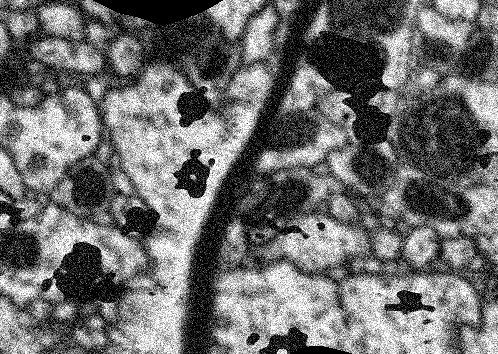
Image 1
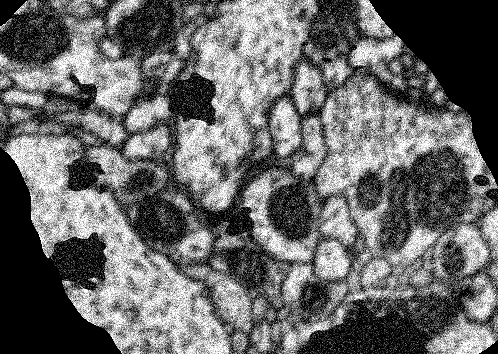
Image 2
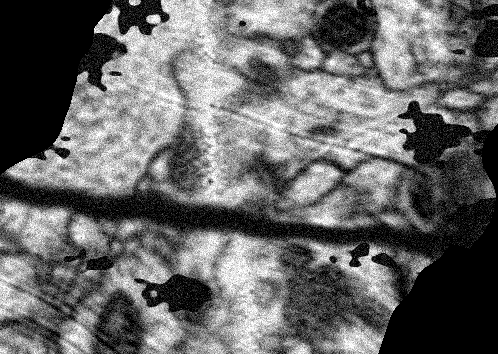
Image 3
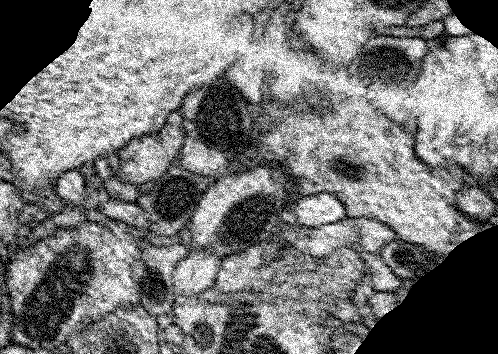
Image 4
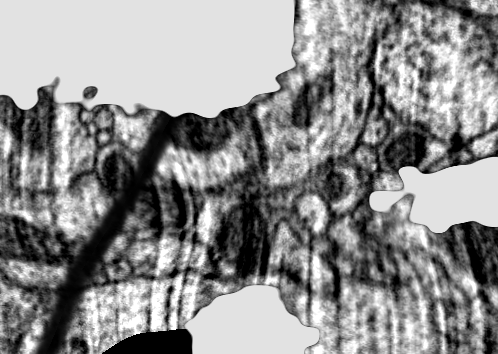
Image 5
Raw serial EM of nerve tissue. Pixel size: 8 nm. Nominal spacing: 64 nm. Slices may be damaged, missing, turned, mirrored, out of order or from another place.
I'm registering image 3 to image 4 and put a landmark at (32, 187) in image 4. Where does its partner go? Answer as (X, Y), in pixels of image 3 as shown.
(47, 247)

